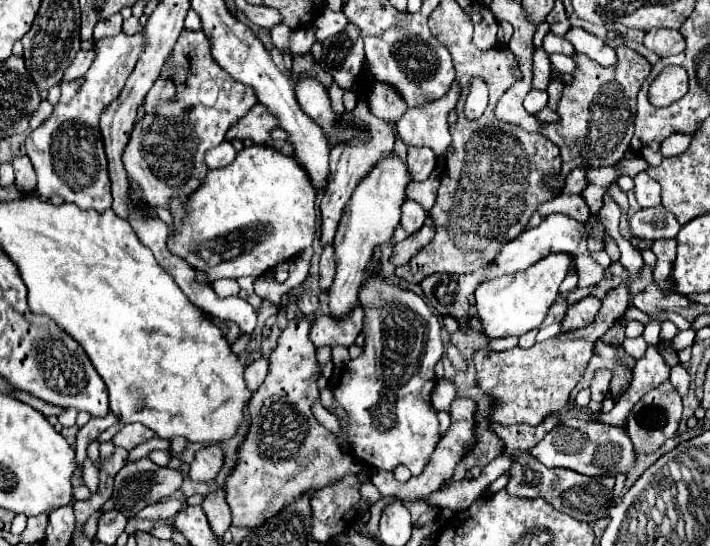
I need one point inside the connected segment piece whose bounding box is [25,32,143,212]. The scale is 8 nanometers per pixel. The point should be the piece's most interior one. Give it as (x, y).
(67, 153)

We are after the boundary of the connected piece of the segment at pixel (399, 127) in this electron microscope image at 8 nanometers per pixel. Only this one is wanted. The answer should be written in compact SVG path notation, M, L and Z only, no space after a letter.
M453 82L447 96L423 104L419 108L409 108L401 120L395 124L395 134L405 146L427 146L441 160L445 148L451 142L447 114L457 106L461 96L461 84Z

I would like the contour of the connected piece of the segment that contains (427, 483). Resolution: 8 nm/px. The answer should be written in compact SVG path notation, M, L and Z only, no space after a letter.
M455 398L451 402L451 426L447 428L447 434L441 438L441 442L437 444L435 452L431 454L431 460L427 462L427 468L423 470L421 476L417 478L409 478L405 484L397 482L393 472L385 472L385 470L373 470L371 474L371 482L377 486L377 490L391 490L393 496L401 498L401 500L417 500L423 496L429 496L431 492L441 488L441 482L447 480L449 476L453 476L455 466L463 460L463 456L467 456L473 448L475 448L475 410L477 410L477 402L471 398Z

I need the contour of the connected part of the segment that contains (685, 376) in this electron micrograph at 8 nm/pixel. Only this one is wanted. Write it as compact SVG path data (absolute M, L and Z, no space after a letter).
M677 364L675 368L671 368L671 376L669 376L669 380L671 380L671 384L679 390L679 394L681 394L681 396L687 396L691 378L689 378L689 372L687 372L681 364Z

